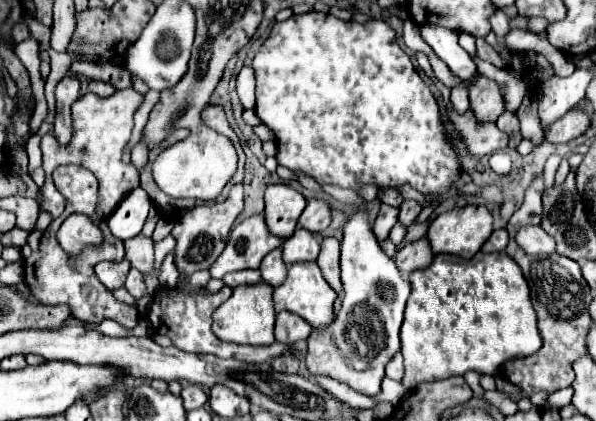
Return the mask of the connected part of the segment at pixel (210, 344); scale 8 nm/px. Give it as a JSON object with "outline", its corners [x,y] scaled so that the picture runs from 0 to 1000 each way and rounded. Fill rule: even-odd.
{"outline":[[[300,658],[294,682],[277,682],[270,677],[267,691],[257,701],[257,720],[250,724],[247,753],[253,762],[253,777],[260,786],[270,786],[270,772],[277,777],[277,796],[287,805],[287,815],[314,838],[354,838],[364,848],[391,848],[401,857],[414,857],[414,862],[445,862],[455,857],[468,843],[475,843],[478,834],[485,834],[482,819],[471,815],[458,815],[448,824],[424,824],[424,819],[398,819],[398,815],[378,815],[371,805],[361,800],[361,791],[354,786],[354,743],[378,720],[388,705],[388,686],[378,677],[371,691],[364,696],[351,696],[347,682],[327,686],[324,696],[317,696],[317,658]]]}

